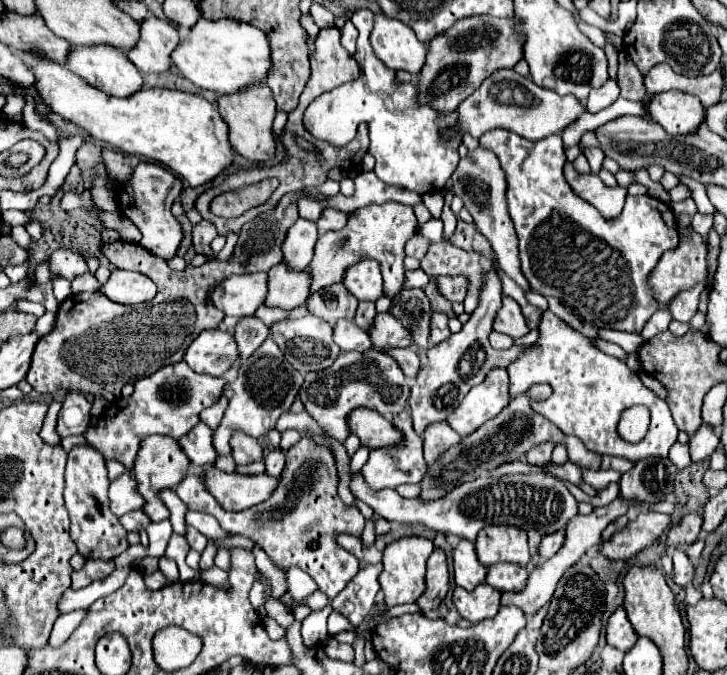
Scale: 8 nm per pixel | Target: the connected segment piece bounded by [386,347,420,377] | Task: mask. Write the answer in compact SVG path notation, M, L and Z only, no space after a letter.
M406 347L406 349L392 349L392 351L386 351L386 353L390 353L400 363L400 367L402 367L406 377L416 377L416 373L420 371L420 359L410 347Z

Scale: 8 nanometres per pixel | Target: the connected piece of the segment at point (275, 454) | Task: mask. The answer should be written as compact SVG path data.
M270 451L266 457L264 457L264 465L266 465L266 473L270 477L280 477L282 469L284 469L284 451Z

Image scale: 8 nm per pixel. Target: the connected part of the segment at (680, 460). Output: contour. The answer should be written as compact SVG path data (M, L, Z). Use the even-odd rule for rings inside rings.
M674 443L672 449L670 449L670 459L674 461L674 465L678 469L686 469L692 459L690 459L690 451L688 451L688 445L682 445L682 443Z

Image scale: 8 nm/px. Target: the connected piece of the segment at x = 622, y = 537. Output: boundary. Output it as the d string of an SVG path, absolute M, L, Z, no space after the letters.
M642 509L636 519L628 521L628 525L616 533L610 541L604 543L602 553L610 559L622 559L628 561L642 549L650 547L660 535L672 527L672 515L646 511Z

